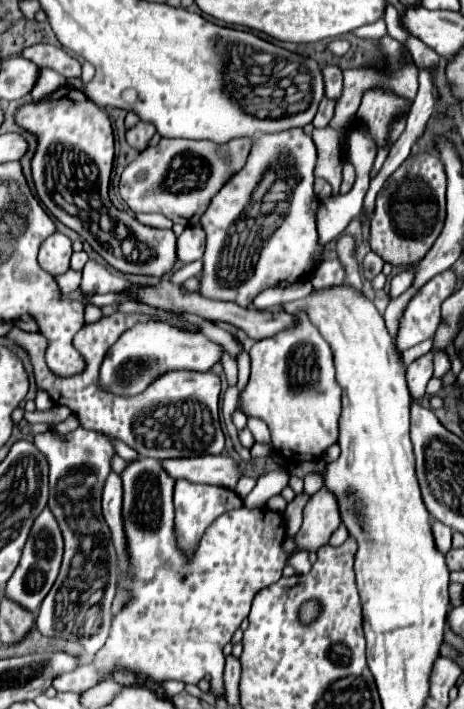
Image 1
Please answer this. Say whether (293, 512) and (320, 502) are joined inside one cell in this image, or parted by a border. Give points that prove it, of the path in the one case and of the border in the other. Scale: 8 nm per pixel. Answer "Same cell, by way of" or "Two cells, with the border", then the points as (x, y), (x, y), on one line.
Two cells, with the border (295, 537), (295, 535), (300, 531), (303, 522), (303, 511), (306, 507), (306, 504), (308, 503), (309, 496)

